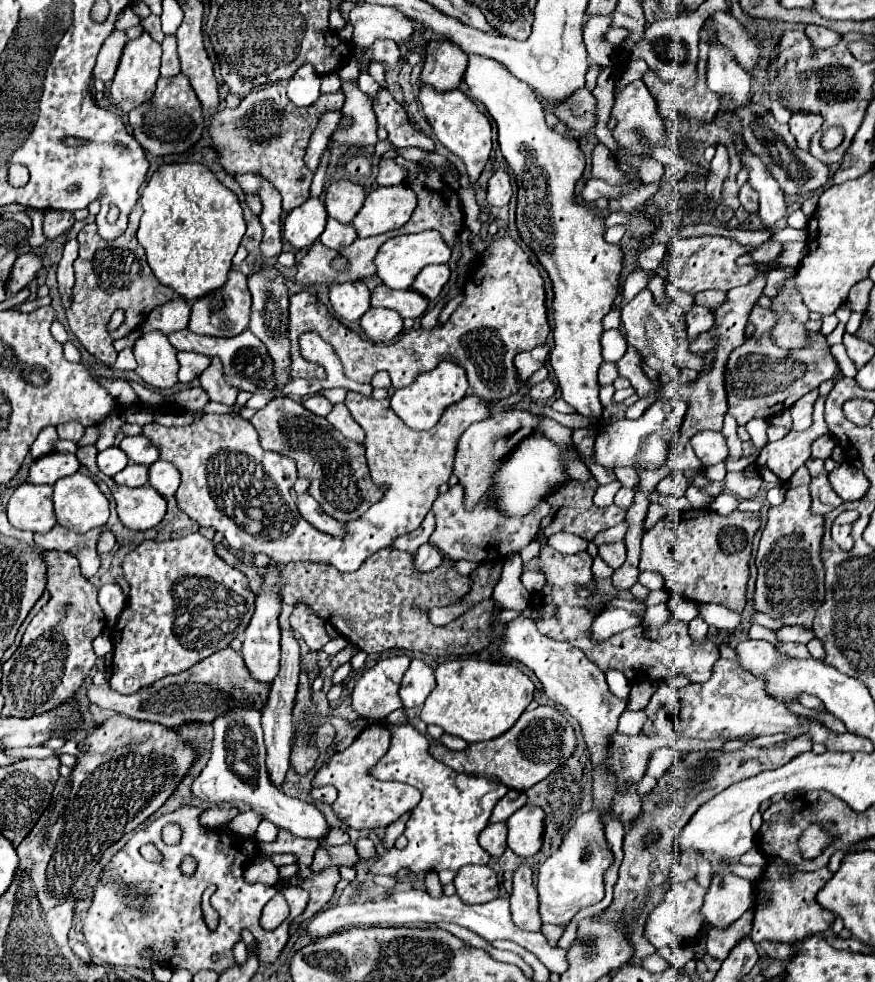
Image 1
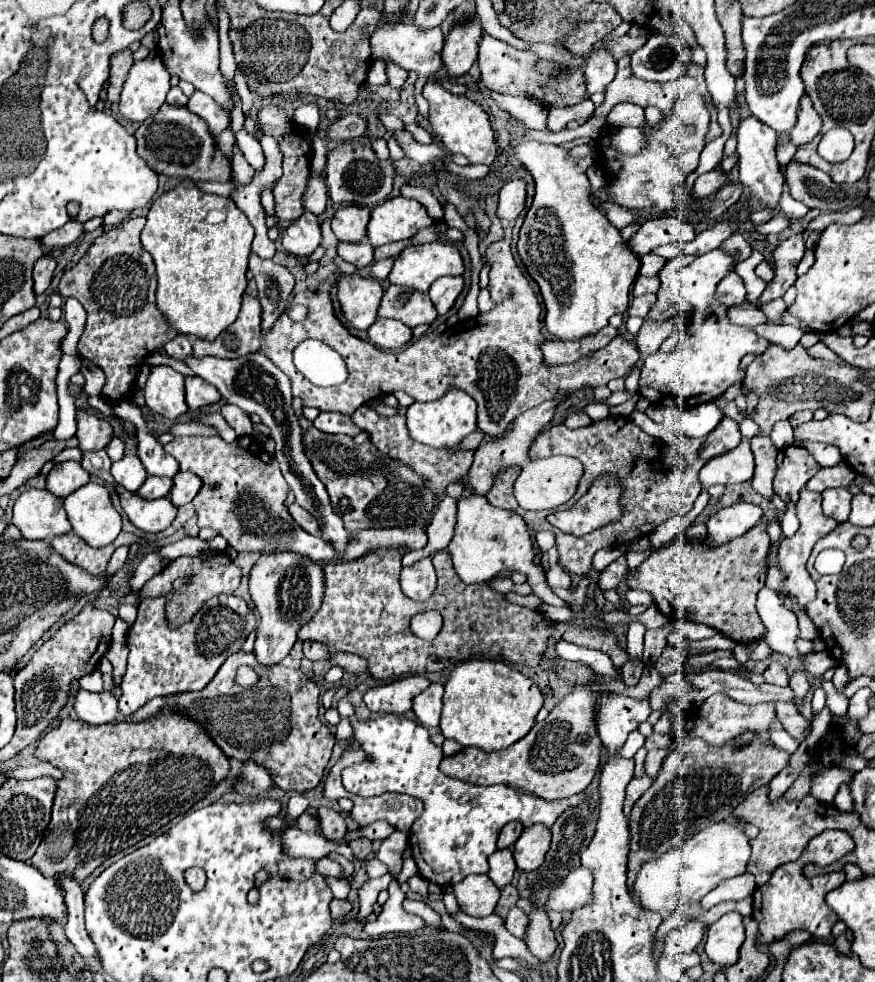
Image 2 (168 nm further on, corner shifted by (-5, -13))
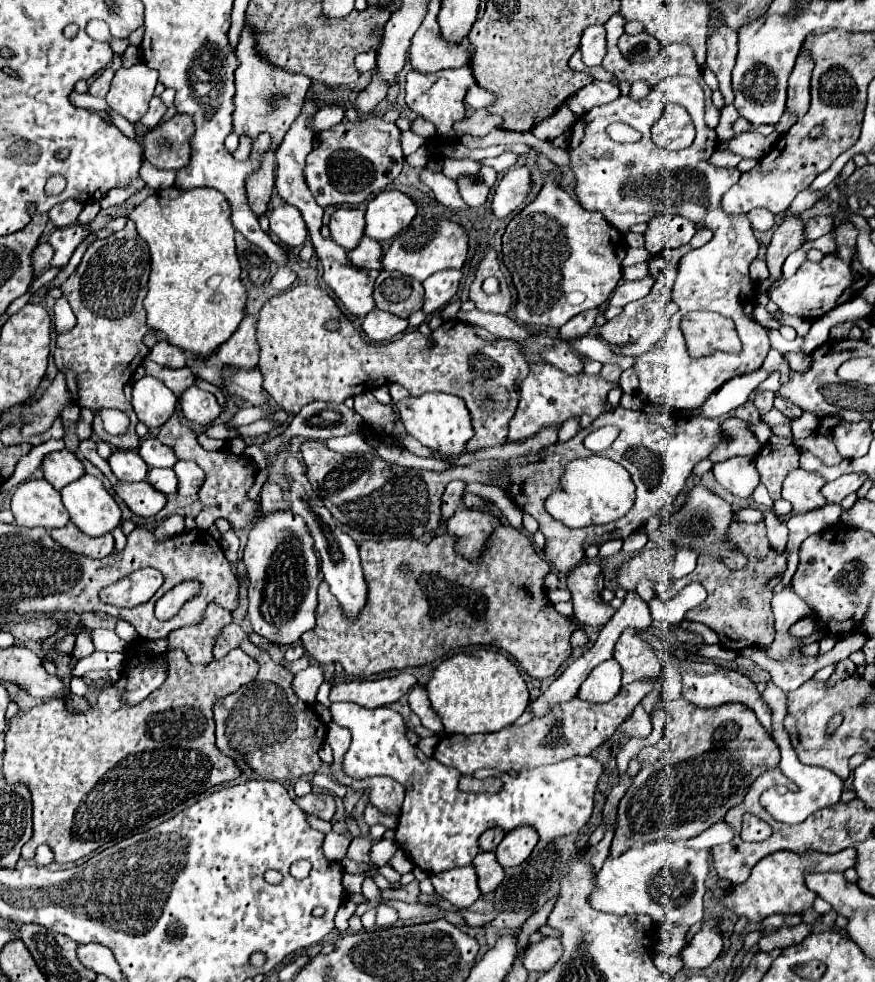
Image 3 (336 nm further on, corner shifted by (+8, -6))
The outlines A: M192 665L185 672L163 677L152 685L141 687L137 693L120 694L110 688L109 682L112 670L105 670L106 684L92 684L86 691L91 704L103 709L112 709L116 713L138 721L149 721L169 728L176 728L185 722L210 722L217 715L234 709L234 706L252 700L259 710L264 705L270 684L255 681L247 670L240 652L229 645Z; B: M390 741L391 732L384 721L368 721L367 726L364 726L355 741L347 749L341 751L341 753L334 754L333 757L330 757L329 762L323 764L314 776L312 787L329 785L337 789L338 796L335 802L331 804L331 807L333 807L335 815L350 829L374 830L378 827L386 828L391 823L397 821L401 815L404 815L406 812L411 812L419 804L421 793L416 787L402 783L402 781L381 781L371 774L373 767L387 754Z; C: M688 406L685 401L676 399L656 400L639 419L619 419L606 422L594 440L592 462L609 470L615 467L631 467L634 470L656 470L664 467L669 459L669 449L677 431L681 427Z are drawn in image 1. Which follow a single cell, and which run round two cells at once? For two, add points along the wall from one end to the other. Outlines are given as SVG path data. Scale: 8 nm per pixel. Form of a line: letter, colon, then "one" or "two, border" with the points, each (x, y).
A: one
B: one
C: one

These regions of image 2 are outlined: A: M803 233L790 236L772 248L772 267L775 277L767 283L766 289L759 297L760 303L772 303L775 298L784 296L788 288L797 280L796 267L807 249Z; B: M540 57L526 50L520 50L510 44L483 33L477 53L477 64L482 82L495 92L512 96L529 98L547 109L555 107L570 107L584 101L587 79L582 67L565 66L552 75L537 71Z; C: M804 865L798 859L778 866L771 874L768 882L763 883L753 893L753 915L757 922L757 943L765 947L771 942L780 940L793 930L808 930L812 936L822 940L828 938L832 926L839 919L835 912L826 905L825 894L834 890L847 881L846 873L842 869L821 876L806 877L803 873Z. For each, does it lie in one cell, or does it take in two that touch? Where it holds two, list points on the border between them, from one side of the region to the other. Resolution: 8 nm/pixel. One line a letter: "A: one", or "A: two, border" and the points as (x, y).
A: one
B: one
C: one

